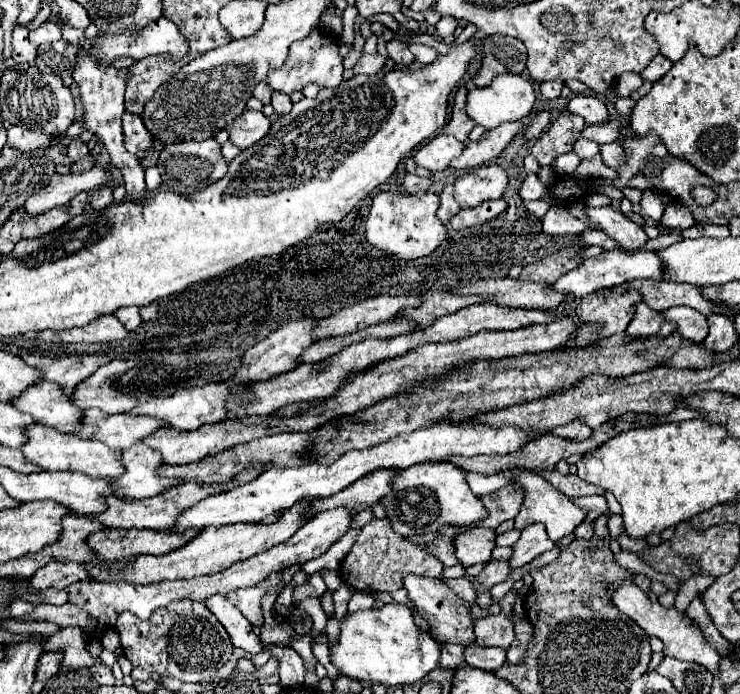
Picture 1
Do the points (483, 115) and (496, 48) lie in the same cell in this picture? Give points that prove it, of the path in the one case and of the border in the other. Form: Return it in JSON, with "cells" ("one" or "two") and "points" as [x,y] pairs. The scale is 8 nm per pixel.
{"cells":"two","points":[[476,87],[488,86],[493,81],[493,78],[495,78],[495,76],[501,74],[522,74],[525,72]]}

